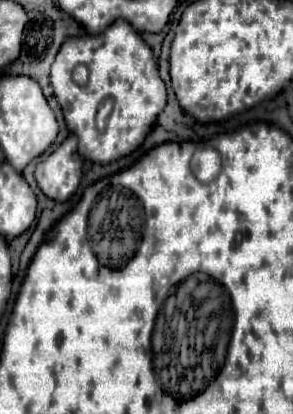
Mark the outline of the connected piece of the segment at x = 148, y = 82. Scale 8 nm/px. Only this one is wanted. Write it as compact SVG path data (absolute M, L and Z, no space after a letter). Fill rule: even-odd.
M122 19L112 23L100 35L84 35L70 39L70 43L64 43L50 71L50 85L62 107L68 129L78 137L80 157L102 165L118 161L120 157L126 157L136 151L166 107L166 87L158 75L158 65L154 61L152 49L142 41L134 27L130 27L130 23ZM102 101L106 101L106 115L96 115Z

